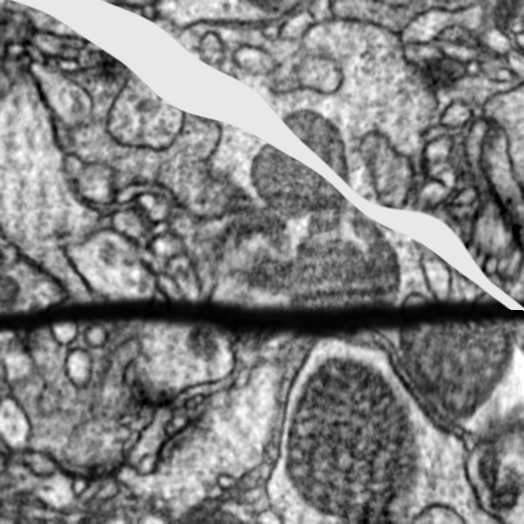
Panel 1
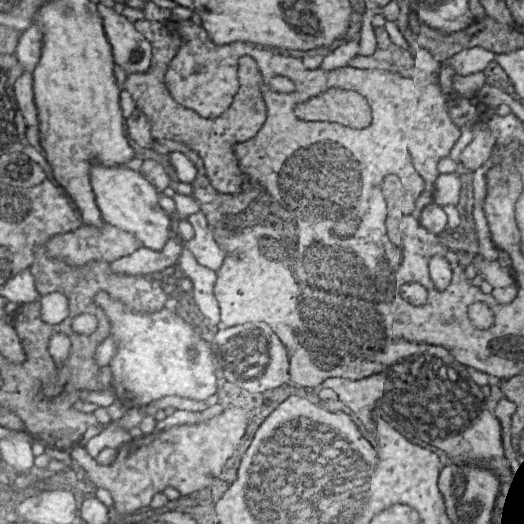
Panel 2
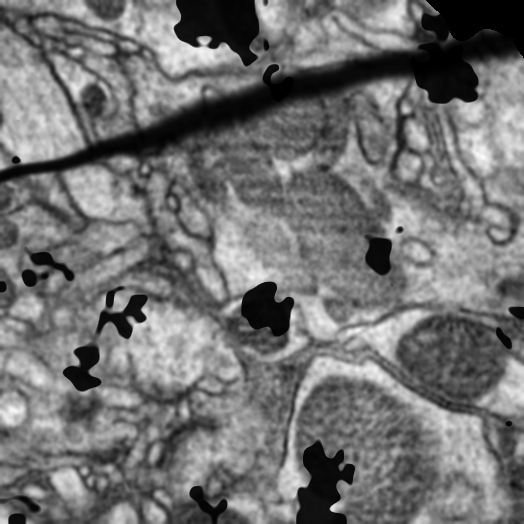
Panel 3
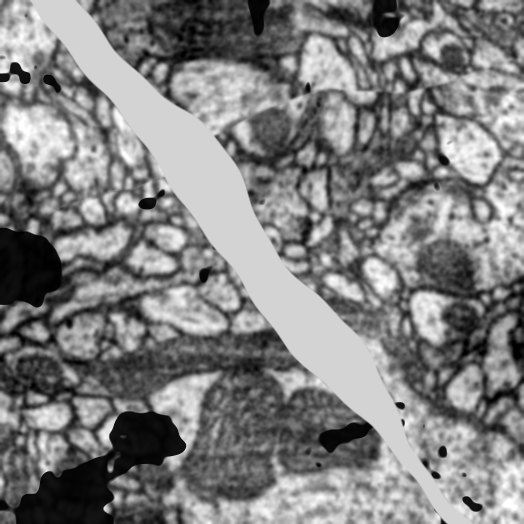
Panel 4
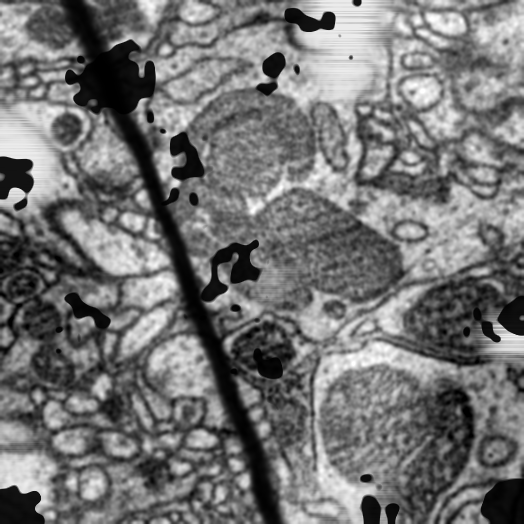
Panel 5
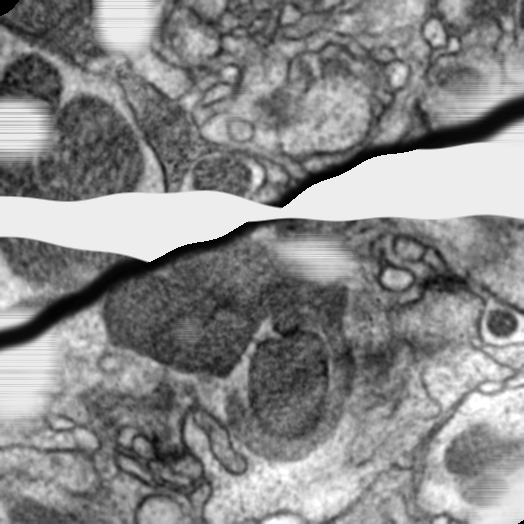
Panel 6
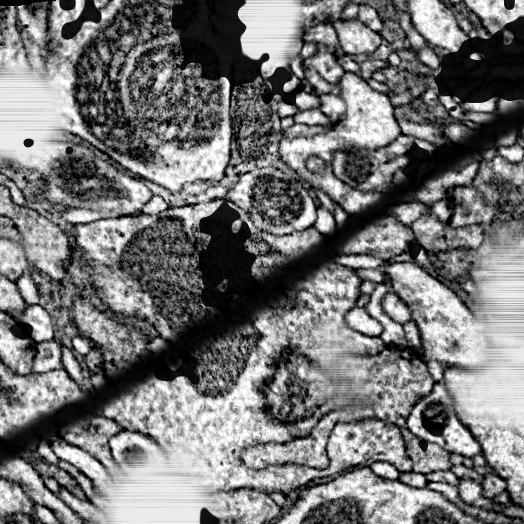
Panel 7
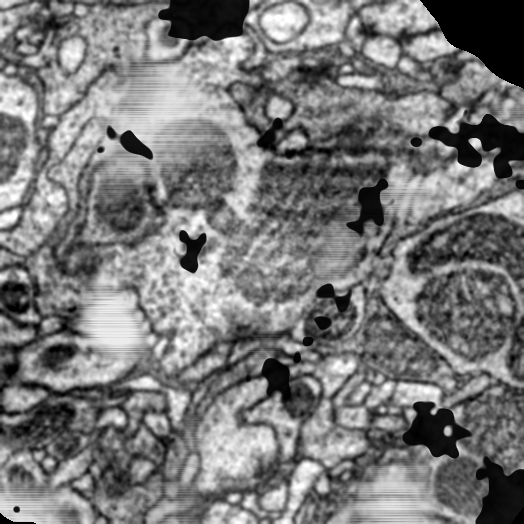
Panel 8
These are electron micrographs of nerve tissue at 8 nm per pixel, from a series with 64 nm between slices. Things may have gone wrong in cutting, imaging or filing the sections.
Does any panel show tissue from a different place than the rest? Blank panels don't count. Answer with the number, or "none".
4

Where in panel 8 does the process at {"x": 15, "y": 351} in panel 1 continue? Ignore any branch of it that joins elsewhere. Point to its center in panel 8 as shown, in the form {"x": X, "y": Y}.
{"x": 275, "y": 498}

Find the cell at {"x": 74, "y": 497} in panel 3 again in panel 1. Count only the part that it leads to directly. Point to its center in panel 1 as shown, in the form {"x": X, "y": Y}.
{"x": 56, "y": 490}

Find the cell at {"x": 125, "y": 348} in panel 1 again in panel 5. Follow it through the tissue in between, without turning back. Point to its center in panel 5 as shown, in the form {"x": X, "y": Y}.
{"x": 188, "y": 413}

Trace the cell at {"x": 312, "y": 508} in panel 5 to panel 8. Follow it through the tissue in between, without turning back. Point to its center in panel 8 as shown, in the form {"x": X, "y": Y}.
{"x": 476, "y": 386}

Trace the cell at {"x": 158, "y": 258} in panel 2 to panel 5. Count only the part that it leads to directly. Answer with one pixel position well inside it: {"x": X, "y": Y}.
{"x": 131, "y": 342}

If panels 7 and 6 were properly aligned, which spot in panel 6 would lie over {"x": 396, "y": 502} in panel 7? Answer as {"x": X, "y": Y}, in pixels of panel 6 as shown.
{"x": 517, "y": 403}

